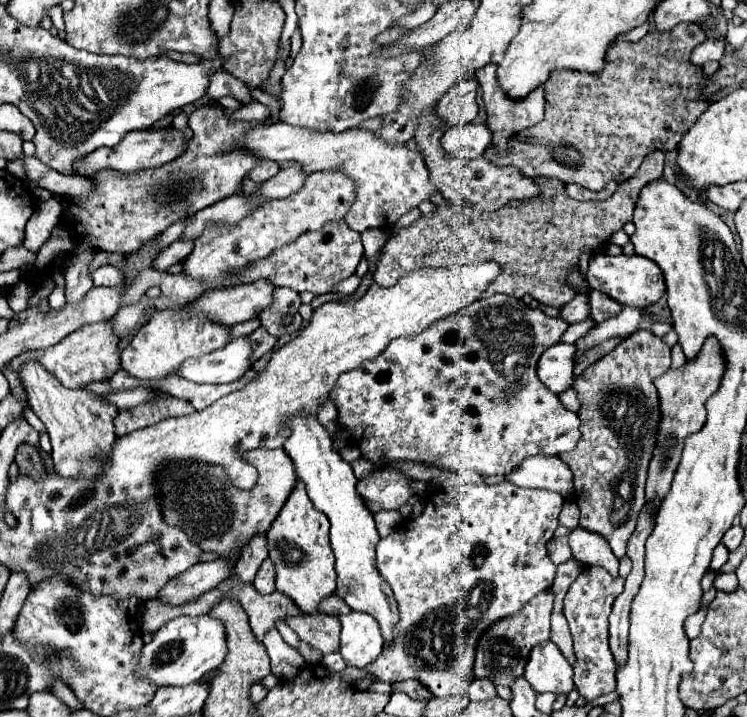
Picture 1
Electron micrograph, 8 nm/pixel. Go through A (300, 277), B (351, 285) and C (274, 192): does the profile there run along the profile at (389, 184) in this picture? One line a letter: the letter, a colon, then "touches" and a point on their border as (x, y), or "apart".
A: touches (350, 227)
B: apart
C: touches (300, 165)

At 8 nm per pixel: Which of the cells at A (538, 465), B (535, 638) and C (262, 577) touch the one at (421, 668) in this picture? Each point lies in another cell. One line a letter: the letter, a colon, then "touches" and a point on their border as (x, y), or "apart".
A: touches (536, 488)
B: touches (498, 621)
C: apart

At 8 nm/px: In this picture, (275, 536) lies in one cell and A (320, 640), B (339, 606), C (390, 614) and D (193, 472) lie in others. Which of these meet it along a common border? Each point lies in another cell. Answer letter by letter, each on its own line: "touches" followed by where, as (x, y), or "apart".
A: touches (311, 614)
B: touches (321, 602)
C: touches (329, 530)
D: touches (283, 504)

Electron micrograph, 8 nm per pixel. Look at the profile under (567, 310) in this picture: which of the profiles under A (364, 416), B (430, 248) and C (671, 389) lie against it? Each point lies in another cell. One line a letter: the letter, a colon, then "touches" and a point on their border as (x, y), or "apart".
A: touches (563, 320)
B: touches (568, 301)
C: apart

